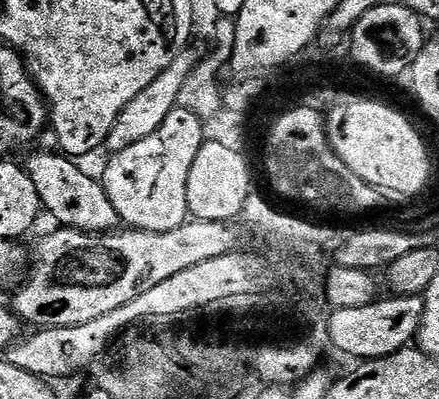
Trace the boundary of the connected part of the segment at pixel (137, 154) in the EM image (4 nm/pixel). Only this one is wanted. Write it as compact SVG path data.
M177 108L170 112L170 116L166 116L158 132L146 136L146 140L138 140L138 144L130 144L130 148L122 152L112 154L111 161L104 170L102 185L110 204L114 204L117 219L125 227L146 232L170 232L189 221L186 184L190 180L190 168L194 164L194 156L198 156L205 141L206 122L190 111Z

